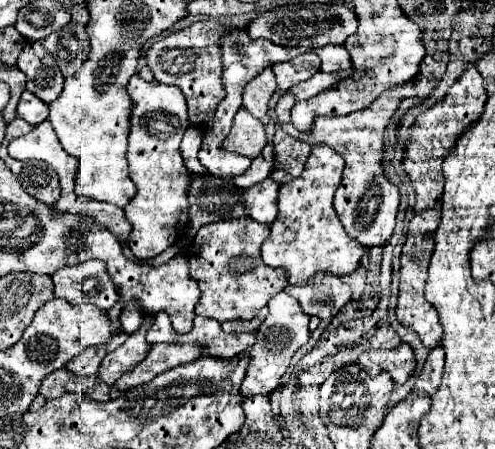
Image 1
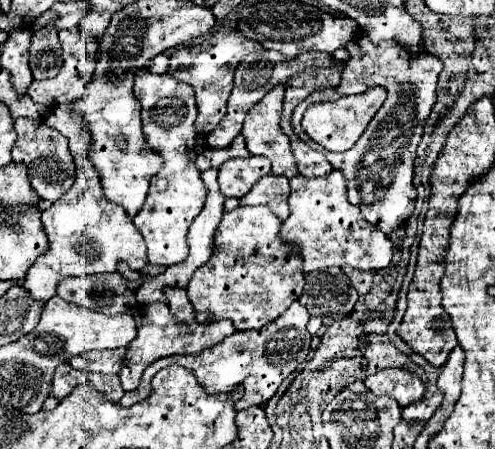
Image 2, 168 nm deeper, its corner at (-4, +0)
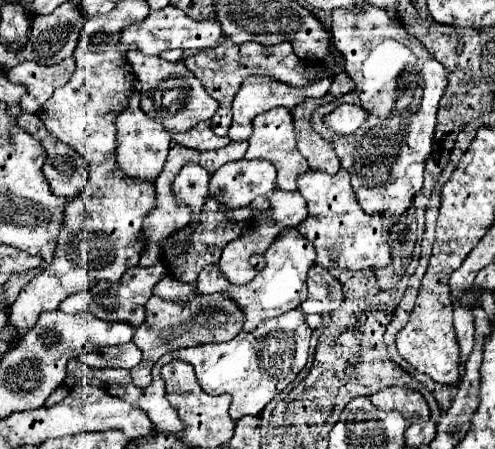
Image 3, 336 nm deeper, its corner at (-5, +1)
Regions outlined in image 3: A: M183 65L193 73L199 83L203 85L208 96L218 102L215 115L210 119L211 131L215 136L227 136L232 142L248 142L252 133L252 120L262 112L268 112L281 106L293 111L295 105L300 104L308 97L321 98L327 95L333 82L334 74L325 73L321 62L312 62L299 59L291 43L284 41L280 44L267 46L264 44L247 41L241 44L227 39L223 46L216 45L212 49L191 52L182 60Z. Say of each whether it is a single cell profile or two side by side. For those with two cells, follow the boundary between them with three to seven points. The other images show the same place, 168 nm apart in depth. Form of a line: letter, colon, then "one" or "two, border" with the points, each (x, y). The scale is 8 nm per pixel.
A: two, border (325, 73), (302, 86), (291, 85), (271, 75), (249, 75), (231, 102), (227, 135)

